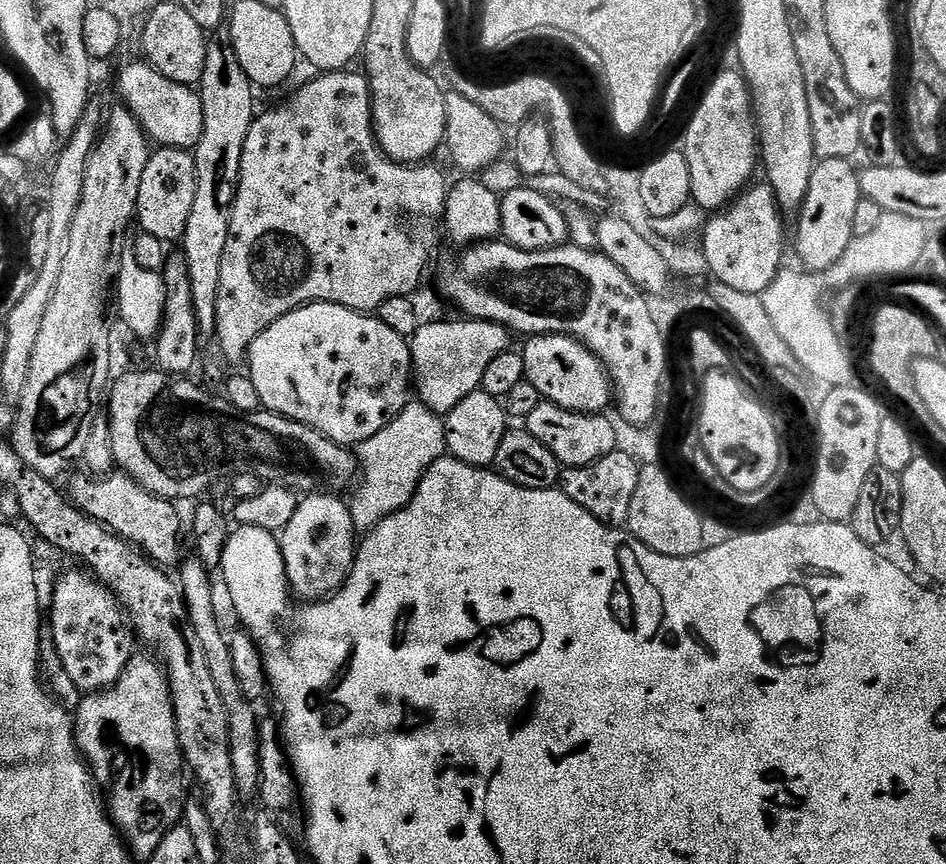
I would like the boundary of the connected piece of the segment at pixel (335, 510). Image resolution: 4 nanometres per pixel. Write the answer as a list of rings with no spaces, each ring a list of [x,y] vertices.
[[[308,494],[300,500],[298,510],[294,510],[294,518],[290,518],[290,526],[286,529],[286,551],[284,565],[288,575],[289,589],[301,601],[315,602],[325,599],[337,592],[348,580],[352,573],[352,566],[356,562],[356,549],[358,547],[358,529],[352,521],[352,510],[347,503],[340,501],[336,494]]]

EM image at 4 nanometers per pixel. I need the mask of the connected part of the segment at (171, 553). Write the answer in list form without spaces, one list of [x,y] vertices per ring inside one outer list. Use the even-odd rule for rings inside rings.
[[[119,470],[111,474],[83,474],[72,484],[70,499],[81,512],[90,518],[94,518],[105,528],[121,536],[127,544],[140,549],[148,559],[161,566],[179,565],[182,560],[180,556],[180,516],[176,513],[177,505],[170,500],[163,500],[161,496],[150,494],[134,478],[130,478],[126,473]]]

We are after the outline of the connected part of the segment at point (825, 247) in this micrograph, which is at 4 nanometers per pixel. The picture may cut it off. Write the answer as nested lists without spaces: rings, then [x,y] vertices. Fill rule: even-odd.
[[[820,160],[810,174],[810,186],[796,220],[796,256],[812,274],[832,270],[854,237],[854,214],[860,194],[860,174],[852,160]]]

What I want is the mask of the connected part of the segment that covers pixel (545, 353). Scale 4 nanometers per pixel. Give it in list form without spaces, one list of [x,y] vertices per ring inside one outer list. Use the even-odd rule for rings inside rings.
[[[545,334],[533,336],[527,341],[528,345],[522,348],[524,357],[524,378],[534,382],[538,394],[547,403],[557,404],[566,410],[575,412],[595,412],[597,414],[607,413],[614,400],[612,381],[608,379],[603,364],[584,344],[579,344],[572,336],[561,336],[559,334]]]

